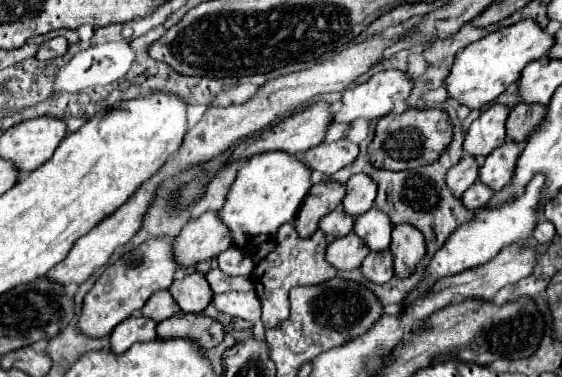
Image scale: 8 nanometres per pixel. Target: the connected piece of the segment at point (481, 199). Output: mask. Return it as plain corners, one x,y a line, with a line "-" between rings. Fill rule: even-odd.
476,181
464,195
462,195
462,203
468,205
468,209
472,211
478,211
480,207
484,207
490,197
494,195
494,191
490,187
486,187
482,181

